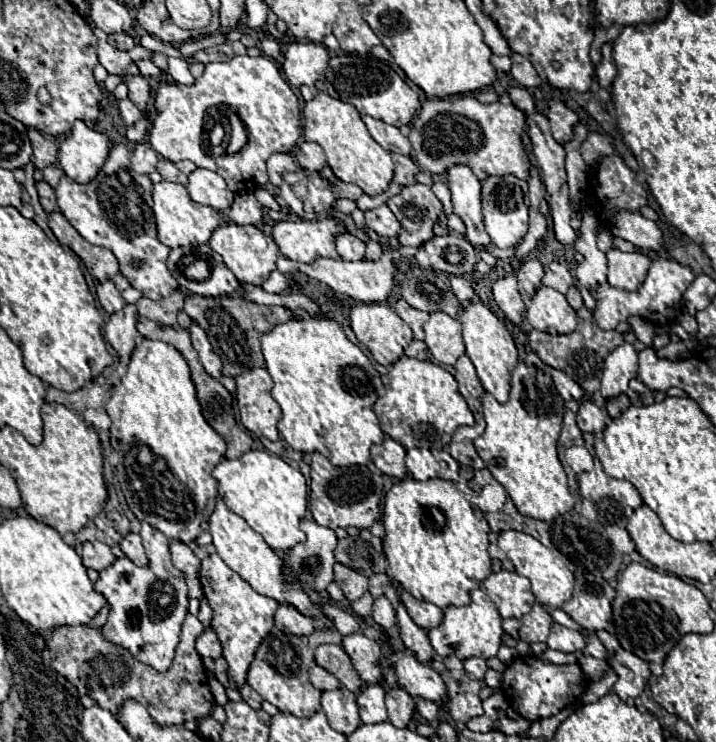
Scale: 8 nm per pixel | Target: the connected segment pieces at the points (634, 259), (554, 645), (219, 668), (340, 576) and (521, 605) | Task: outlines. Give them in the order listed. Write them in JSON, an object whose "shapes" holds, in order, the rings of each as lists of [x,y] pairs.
{"shapes":[[[[610,249],[608,257],[608,283],[624,291],[636,291],[648,273],[650,257],[644,253],[622,253],[620,249]]],[[[554,623],[546,645],[550,649],[556,649],[562,653],[576,653],[576,651],[582,651],[586,647],[586,639],[580,631],[572,631],[572,629],[566,629],[566,627]]],[[[220,657],[220,659],[216,659],[215,661],[215,676],[220,681],[220,683],[225,687],[229,687],[229,678],[227,675],[228,665],[227,662]]],[[[334,563],[334,581],[340,585],[348,601],[356,601],[368,591],[368,579],[342,563]]],[[[502,569],[498,573],[492,573],[482,581],[482,585],[486,587],[494,605],[498,607],[502,619],[508,617],[520,619],[534,605],[534,593],[530,589],[530,581],[514,571]]]]}

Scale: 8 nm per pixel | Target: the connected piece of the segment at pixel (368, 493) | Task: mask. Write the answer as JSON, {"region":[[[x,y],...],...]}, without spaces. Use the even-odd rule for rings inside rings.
{"region":[[[312,453],[310,463],[310,511],[314,521],[322,527],[358,527],[366,529],[372,527],[380,517],[380,499],[382,499],[382,485],[376,481],[374,473],[368,467],[334,467],[324,455]]]}

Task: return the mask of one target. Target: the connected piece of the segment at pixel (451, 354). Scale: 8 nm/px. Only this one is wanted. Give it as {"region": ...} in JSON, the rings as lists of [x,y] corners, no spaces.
{"region":[[[432,313],[428,323],[424,325],[428,351],[444,365],[454,365],[456,359],[464,353],[462,341],[462,325],[458,319],[446,313]]]}

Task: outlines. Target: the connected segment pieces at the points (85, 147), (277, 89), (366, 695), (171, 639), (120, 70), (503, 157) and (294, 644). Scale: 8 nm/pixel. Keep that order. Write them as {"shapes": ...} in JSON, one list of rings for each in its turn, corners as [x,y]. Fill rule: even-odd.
{"shapes":[[[[76,121],[72,133],[58,147],[58,163],[76,183],[88,183],[104,165],[110,151],[110,139]]],[[[244,55],[224,63],[208,63],[192,85],[168,81],[156,89],[154,109],[156,115],[152,119],[152,129],[148,131],[148,141],[152,141],[150,145],[154,151],[174,163],[188,159],[196,163],[196,167],[218,173],[234,193],[266,187],[266,159],[272,153],[290,153],[302,133],[298,97],[280,75],[276,63],[266,55]],[[218,105],[234,107],[248,129],[248,143],[234,155],[212,151],[212,147],[204,143],[204,117],[210,107]]],[[[368,685],[358,695],[360,719],[362,723],[382,723],[386,721],[386,705],[384,705],[384,689],[380,685]]],[[[142,523],[140,535],[148,565],[138,567],[132,561],[118,557],[110,567],[98,573],[98,581],[94,583],[94,591],[106,599],[110,611],[108,621],[102,627],[102,637],[130,651],[138,661],[164,673],[172,665],[180,641],[180,627],[188,613],[188,587],[182,571],[170,561],[170,539],[148,523]]],[[[84,17],[90,25],[92,25],[92,29],[94,29],[94,33],[96,33],[96,37],[98,37],[98,57],[100,57],[100,63],[102,63],[102,67],[110,73],[110,75],[118,75],[118,77],[126,77],[126,73],[128,73],[128,65],[134,61],[134,59],[150,59],[154,53],[150,51],[150,49],[144,49],[144,47],[134,47],[132,51],[118,51],[116,47],[112,47],[112,45],[108,45],[108,41],[106,41],[106,33],[104,31],[98,31],[98,27],[94,27],[94,22],[90,17]]],[[[454,95],[448,99],[428,99],[422,105],[418,117],[412,121],[412,131],[408,139],[412,143],[412,159],[432,175],[444,175],[448,167],[460,163],[468,165],[480,181],[488,179],[490,175],[514,175],[518,179],[526,179],[526,155],[520,139],[524,127],[526,115],[514,105],[504,105],[500,101],[484,105],[472,95]]],[[[272,629],[270,635],[260,643],[254,661],[250,663],[246,683],[256,689],[262,699],[270,701],[280,711],[288,711],[296,717],[306,717],[318,713],[320,707],[320,691],[306,679],[306,671],[302,671],[302,663],[314,661],[314,651],[296,635],[286,635],[278,629]]]]}

